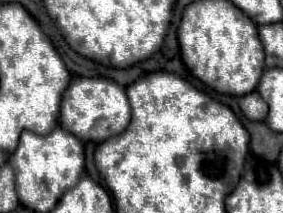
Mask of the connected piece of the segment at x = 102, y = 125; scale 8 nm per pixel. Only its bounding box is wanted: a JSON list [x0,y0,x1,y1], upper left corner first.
[60,77,130,141]

